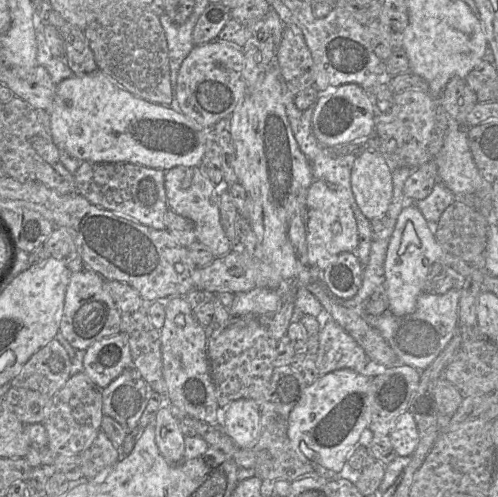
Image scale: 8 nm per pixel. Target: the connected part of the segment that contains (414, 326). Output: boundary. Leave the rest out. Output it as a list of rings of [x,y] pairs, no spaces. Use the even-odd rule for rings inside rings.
[[[455,287],[444,294],[422,292],[412,313],[397,316],[386,311],[379,316],[365,316],[364,319],[381,334],[400,364],[422,371],[435,361],[453,336],[458,334],[460,296],[460,290]]]

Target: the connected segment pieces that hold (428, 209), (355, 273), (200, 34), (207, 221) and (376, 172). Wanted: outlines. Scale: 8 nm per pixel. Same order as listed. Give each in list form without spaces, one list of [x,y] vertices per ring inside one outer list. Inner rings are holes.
[[[438,181],[431,193],[422,200],[408,200],[406,206],[415,205],[421,211],[430,226],[435,229],[444,210],[457,199],[457,196],[441,181]]]
[[[342,252],[323,270],[323,281],[342,300],[354,297],[363,279],[363,264],[354,252]]]
[[[221,2],[209,3],[194,26],[192,32],[194,45],[199,46],[217,40],[230,18],[230,9]]]
[[[177,166],[165,171],[165,190],[170,210],[188,219],[194,226],[196,240],[205,245],[219,257],[232,250],[232,243],[227,238],[220,222],[220,211],[216,185],[214,185],[199,167]]]
[[[366,150],[354,160],[351,189],[363,214],[369,219],[384,216],[392,197],[392,169],[385,155]]]

